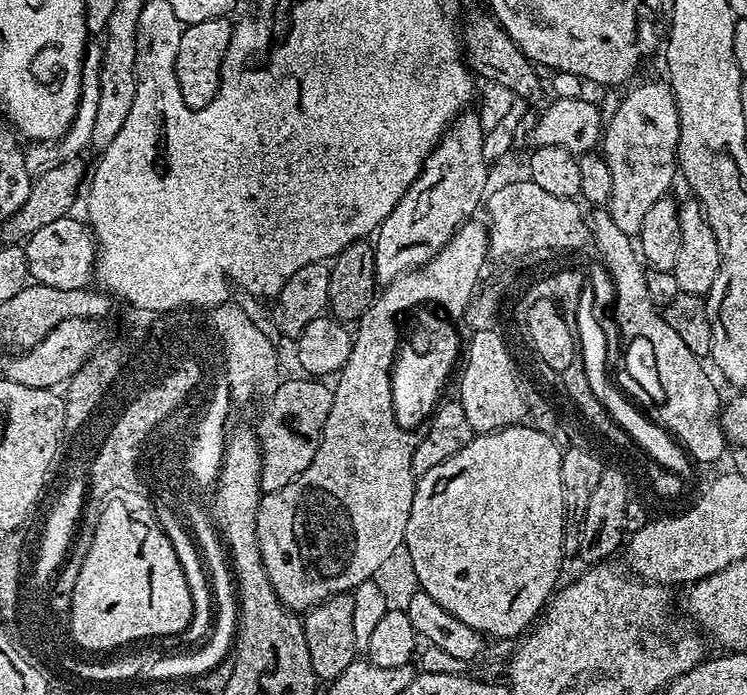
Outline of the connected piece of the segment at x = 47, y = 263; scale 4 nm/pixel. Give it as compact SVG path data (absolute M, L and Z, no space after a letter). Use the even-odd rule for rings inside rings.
M69 214L58 218L58 222L49 222L42 226L42 230L34 230L34 234L23 245L28 274L35 283L54 286L54 290L89 287L96 267L98 240L83 219L75 220L74 217L75 215Z

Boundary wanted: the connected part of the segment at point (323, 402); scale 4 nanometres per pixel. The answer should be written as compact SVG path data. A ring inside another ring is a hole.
M300 378L304 380L285 379L277 392L267 397L268 409L260 420L258 439L260 441L261 493L282 490L298 474L310 466L314 454L320 445L320 435L326 426L326 414L330 414L332 405L332 388L320 378Z

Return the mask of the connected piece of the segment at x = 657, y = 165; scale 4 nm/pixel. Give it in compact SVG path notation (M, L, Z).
M652 80L649 84L640 84L637 88L629 87L628 93L624 96L624 101L617 106L612 112L612 117L607 117L606 123L602 128L602 155L604 161L610 166L610 175L614 177L614 186L610 189L610 198L606 205L608 213L614 218L614 222L618 222L618 230L629 234L639 233L642 226L642 218L646 218L647 212L650 210L650 206L654 206L654 202L658 202L663 196L669 195L670 189L668 187L672 184L672 179L677 179L678 165L676 163L676 151L678 150L678 106L676 105L676 99L672 93L671 87L667 83Z

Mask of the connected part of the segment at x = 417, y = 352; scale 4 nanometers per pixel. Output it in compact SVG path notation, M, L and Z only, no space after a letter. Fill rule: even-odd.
M434 308L419 309L415 316L412 332L409 336L407 333L397 349L391 374L391 409L394 410L395 421L411 432L423 427L431 417L441 399L439 391L462 352L462 336L460 340L455 323L449 317Z

